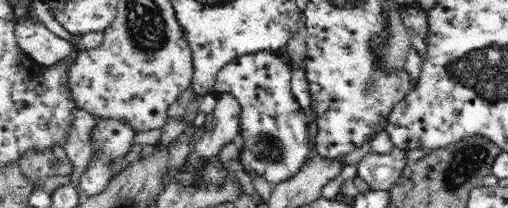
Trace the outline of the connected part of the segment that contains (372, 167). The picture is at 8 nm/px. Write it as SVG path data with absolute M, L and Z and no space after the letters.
M393 146L387 154L367 153L361 162L355 164L358 176L365 178L371 188L386 190L397 183L402 172L411 164L407 159L410 148Z

